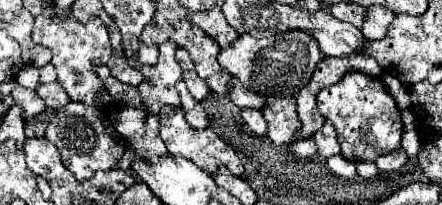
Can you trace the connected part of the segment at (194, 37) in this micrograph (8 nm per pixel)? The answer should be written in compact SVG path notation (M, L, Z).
M178 22L178 24L174 24L172 42L176 42L180 48L188 50L198 76L202 80L206 80L214 92L228 94L232 76L216 60L216 54L220 52L220 46L216 40L212 40L212 38L208 38L208 34L200 32L198 26Z

